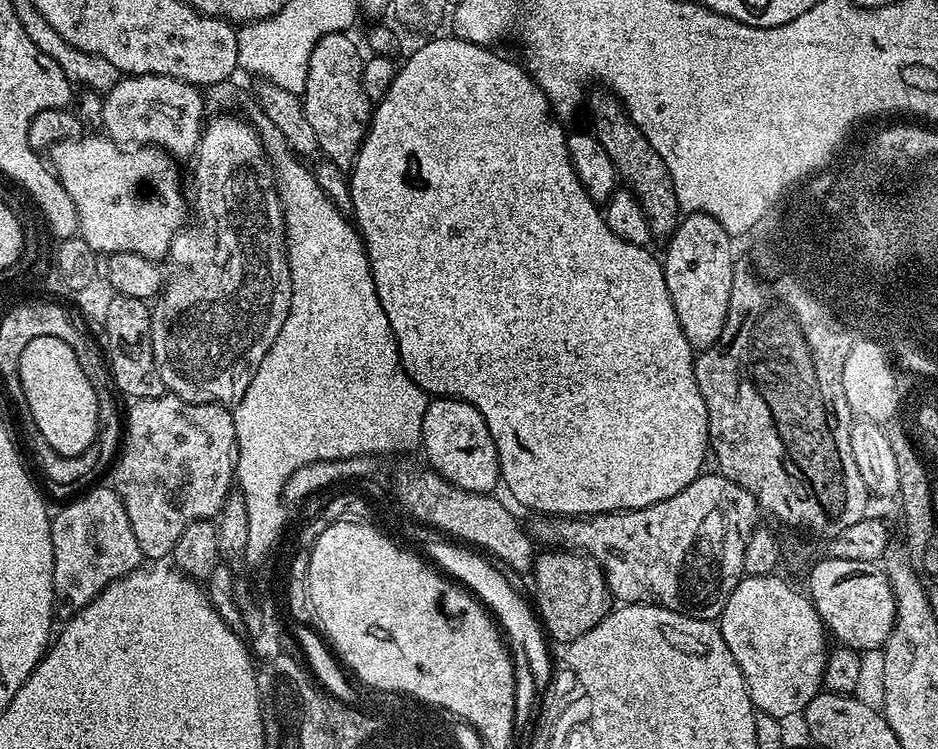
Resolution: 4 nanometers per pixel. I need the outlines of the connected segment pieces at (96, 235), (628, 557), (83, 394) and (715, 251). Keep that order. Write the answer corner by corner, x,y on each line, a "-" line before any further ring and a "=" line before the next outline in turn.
81,134
52,145
50,168
62,182
66,194
74,198
74,206
78,206
78,235
88,242
97,254
133,252
160,262
163,256
165,259
169,255
172,239
185,227
190,216
186,188
185,185
184,188
180,185
180,172
176,169
177,161
163,148
155,146
140,146
132,150
136,152
123,152
120,148
123,147
107,135
=
701,474
697,480
694,482
690,482
690,486
686,486
686,490
682,490
678,494
674,494
674,498
670,498
669,500
663,500
662,502
654,502
650,506
646,506
645,508
625,508
623,512
605,512
598,516
590,516
587,518
540,518
540,520
536,524
536,534
534,533
535,539
539,541
541,540
544,543
544,546
563,546
565,549
568,550
583,550
587,555
591,556
593,560
596,561
596,565
600,567
600,569
604,572
604,583
607,584
609,593
613,597
617,596
617,601
620,604
647,604
649,601
653,604
661,604
663,608
669,608
670,610
674,610
675,612
681,612
682,614
686,614
687,616
693,616
694,618
698,618
699,620
710,620
715,621
723,614
723,606
724,602
727,599
728,595
735,590
735,586
738,581
737,574
735,575
732,571
737,571
738,568
738,558
743,557
744,554
744,547
746,546
746,542
750,538
750,534
755,532
758,527
758,521
756,519
759,518
761,509
758,507
758,501
749,494
745,488
742,486
738,486
734,482
730,482
726,479
726,477
721,476
719,474
713,474
713,476
708,476
709,474
=
43,336
34,338
22,350
20,359
20,381
22,382
22,404
29,408
39,436
46,438
58,452
68,457
82,454
97,443
98,398
90,378
78,366
74,350
62,337
=
696,212
681,219
667,244
666,254
662,256
664,277
679,325
688,341
708,344
720,330
731,287
728,232
712,215

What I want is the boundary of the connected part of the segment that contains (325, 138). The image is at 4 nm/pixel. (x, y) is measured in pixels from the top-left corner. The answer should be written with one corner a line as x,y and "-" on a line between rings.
335,32
332,36
326,36
312,51
310,66
306,74
306,86
302,93
304,117
314,126
314,138
318,138
318,149
323,159
331,160
337,169
351,169
356,163
356,156
360,153
360,147
364,136
368,133
368,125
374,111
373,101
369,100
366,90
360,81
360,75
364,69
365,57
360,56
360,48
351,40
348,32

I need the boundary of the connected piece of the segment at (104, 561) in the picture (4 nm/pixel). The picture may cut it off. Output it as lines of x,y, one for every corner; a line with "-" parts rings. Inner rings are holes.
105,486
79,496
52,516
52,586
59,599
61,596
76,604
72,606
87,604
113,580
137,571
142,563
134,530
130,530
130,518
126,518
126,510
116,491

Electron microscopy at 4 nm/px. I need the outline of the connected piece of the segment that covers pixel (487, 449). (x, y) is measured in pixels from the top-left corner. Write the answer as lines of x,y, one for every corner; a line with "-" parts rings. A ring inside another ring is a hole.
436,398
429,403
426,410
426,418
422,418
422,438
420,439
422,452
428,455
431,471
444,480
449,480
454,486
458,486
467,492
493,491
492,487
500,480
500,463
498,462
498,450
494,446
494,438
482,418
482,414
474,406
470,406
459,398

